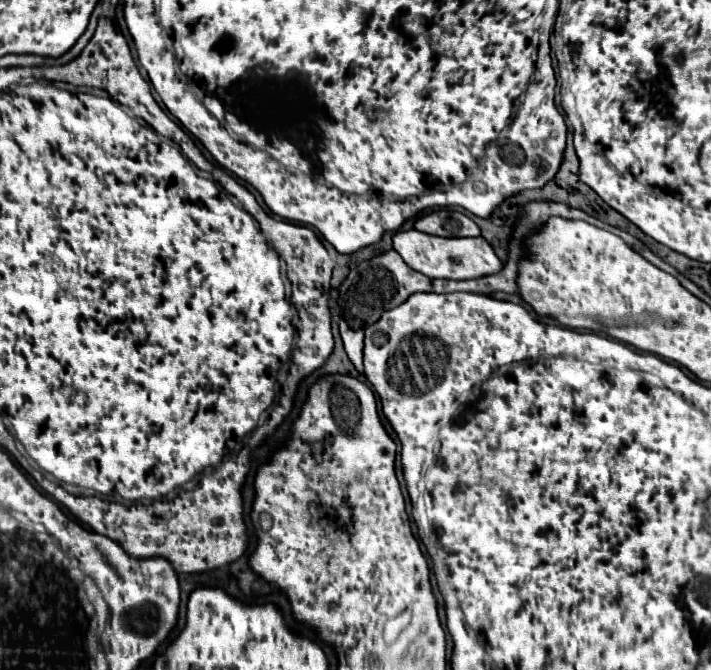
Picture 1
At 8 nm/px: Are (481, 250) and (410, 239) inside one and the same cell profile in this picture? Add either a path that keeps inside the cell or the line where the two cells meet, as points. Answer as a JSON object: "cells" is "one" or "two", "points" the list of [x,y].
{"cells":"one","points":[[428,250]]}

